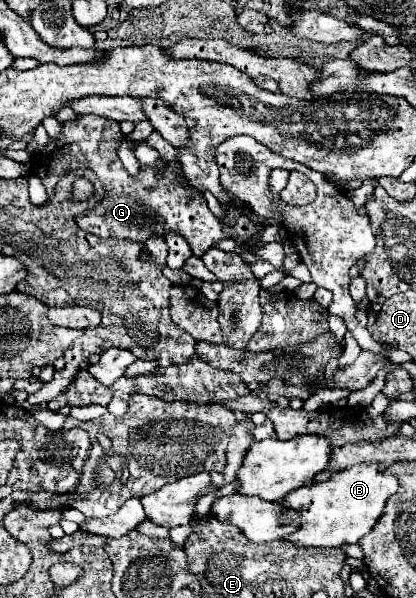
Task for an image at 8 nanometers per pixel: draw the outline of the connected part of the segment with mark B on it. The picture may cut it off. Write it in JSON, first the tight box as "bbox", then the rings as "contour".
{"bbox":[283,464,399,548],"contour":[[[357,464],[335,472],[329,480],[313,486],[303,486],[283,498],[285,506],[301,510],[301,528],[287,538],[297,546],[341,548],[343,544],[357,544],[377,524],[387,500],[399,490],[399,480],[385,474],[377,464]]]}

